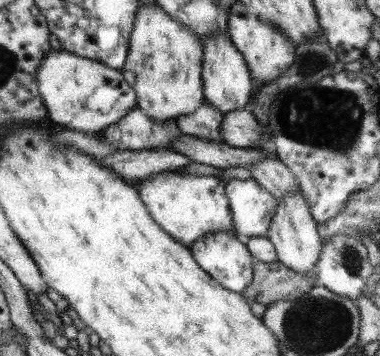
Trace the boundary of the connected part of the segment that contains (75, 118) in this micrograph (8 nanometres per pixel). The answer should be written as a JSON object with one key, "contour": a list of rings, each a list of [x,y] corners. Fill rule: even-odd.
{"contour":[[[50,49],[50,54],[42,60],[38,68],[37,82],[39,95],[42,96],[53,123],[74,131],[83,131],[92,136],[101,135],[108,126],[114,125],[123,117],[126,117],[126,114],[130,113],[130,110],[136,106],[136,92],[124,79],[121,70],[112,69],[110,66],[86,57],[78,57],[64,49],[61,49],[61,51]]]}

